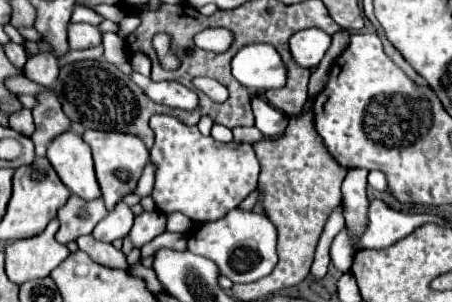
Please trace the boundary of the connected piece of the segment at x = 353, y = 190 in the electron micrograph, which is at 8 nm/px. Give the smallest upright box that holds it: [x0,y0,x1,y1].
[341,169,368,236]

